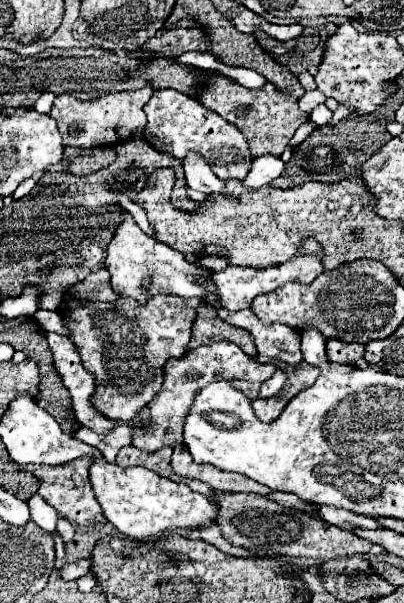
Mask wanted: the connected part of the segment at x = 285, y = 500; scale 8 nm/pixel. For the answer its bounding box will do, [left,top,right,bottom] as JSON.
[269,492,317,518]

